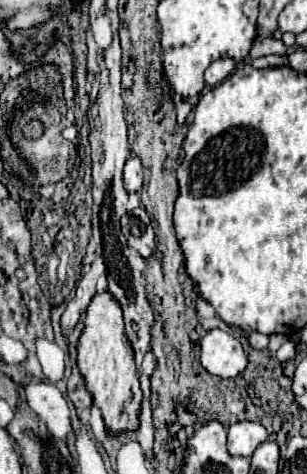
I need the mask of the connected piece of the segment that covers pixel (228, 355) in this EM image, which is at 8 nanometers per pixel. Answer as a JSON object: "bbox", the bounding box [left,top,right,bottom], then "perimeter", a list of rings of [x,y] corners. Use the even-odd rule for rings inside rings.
{"bbox":[201,329,247,379],"perimeter":[[[213,329],[201,339],[201,365],[221,379],[237,377],[247,367],[247,355],[241,343],[227,331]]]}

